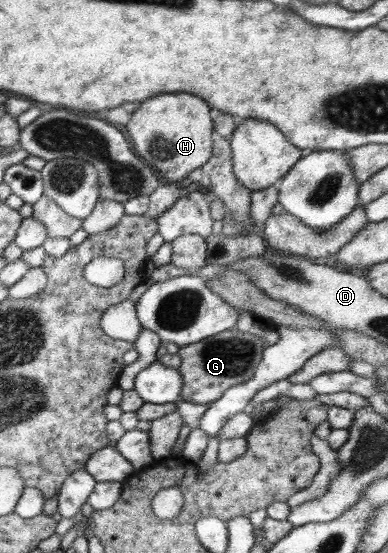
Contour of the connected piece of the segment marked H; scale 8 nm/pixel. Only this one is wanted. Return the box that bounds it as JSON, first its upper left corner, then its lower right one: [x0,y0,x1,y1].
[124,92,214,183]

